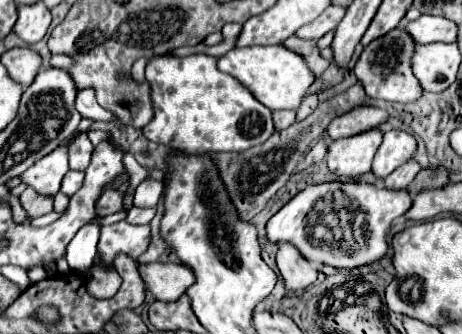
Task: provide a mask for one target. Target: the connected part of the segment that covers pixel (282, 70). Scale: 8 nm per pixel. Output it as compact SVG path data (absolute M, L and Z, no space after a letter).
M284 45L276 47L242 47L232 49L218 59L218 69L236 77L248 91L268 109L298 109L306 91L316 81L316 75L310 71L302 55L290 51Z

